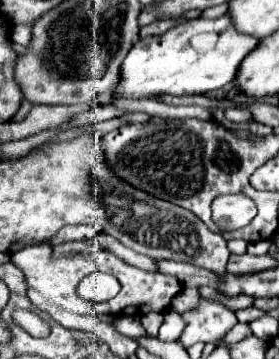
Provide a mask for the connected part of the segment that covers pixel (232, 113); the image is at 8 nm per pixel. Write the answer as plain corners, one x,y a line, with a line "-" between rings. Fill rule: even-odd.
229,108
225,111
225,116
235,123
250,123
254,121
252,114
246,108

